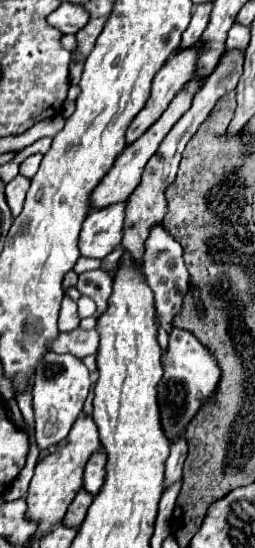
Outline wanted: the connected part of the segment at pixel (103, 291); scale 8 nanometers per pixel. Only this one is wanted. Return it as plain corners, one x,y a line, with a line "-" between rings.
94,269
94,271
86,271
82,275
78,275
78,283
76,283
76,289
82,293
82,295
88,295
96,301
98,305
98,311
96,311
96,317
106,309
106,303
108,303
108,297
112,293
112,277
104,271
104,269

